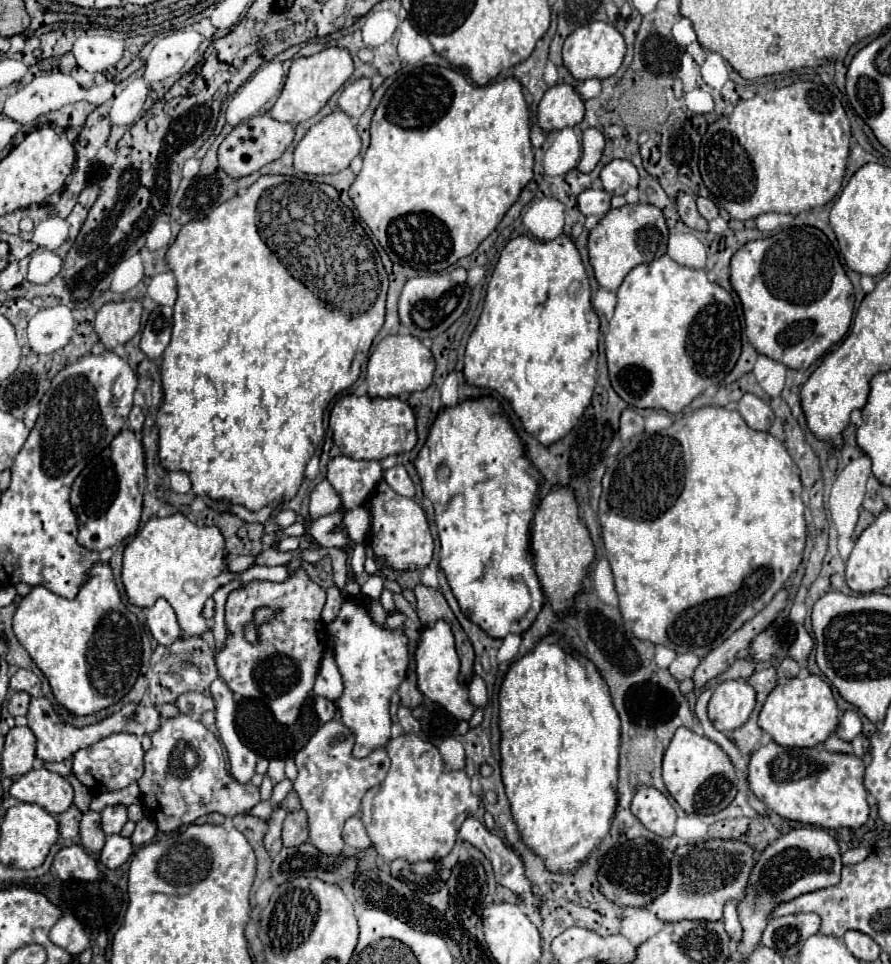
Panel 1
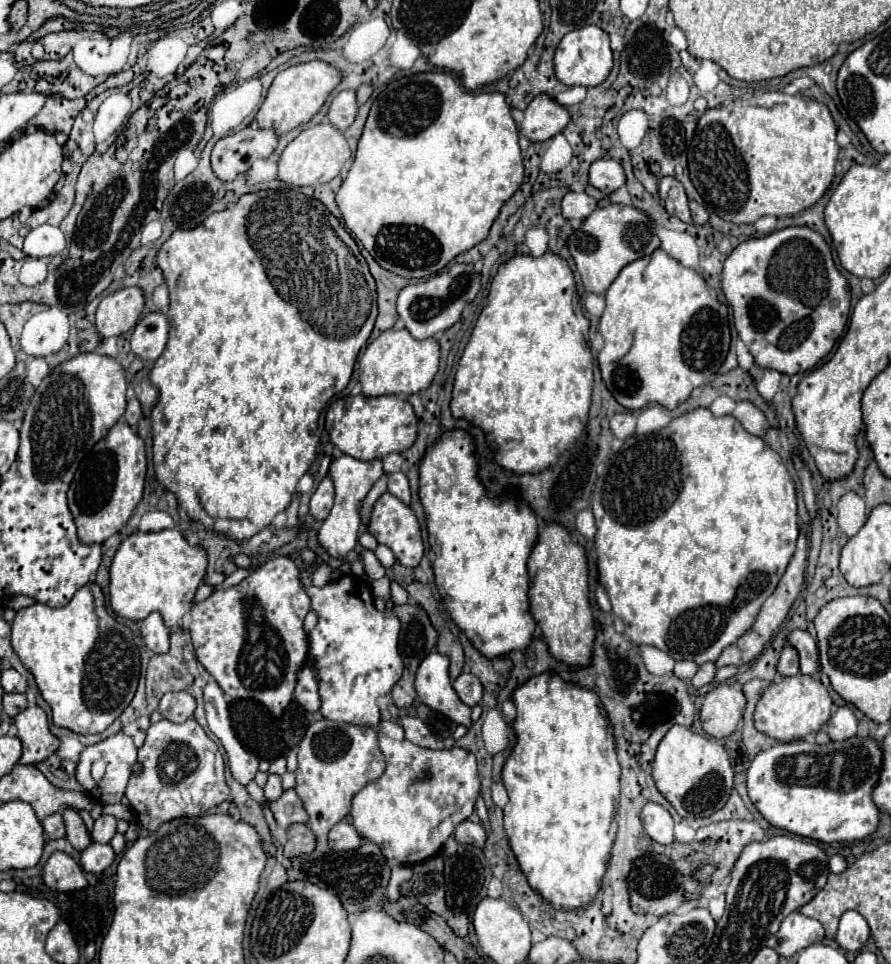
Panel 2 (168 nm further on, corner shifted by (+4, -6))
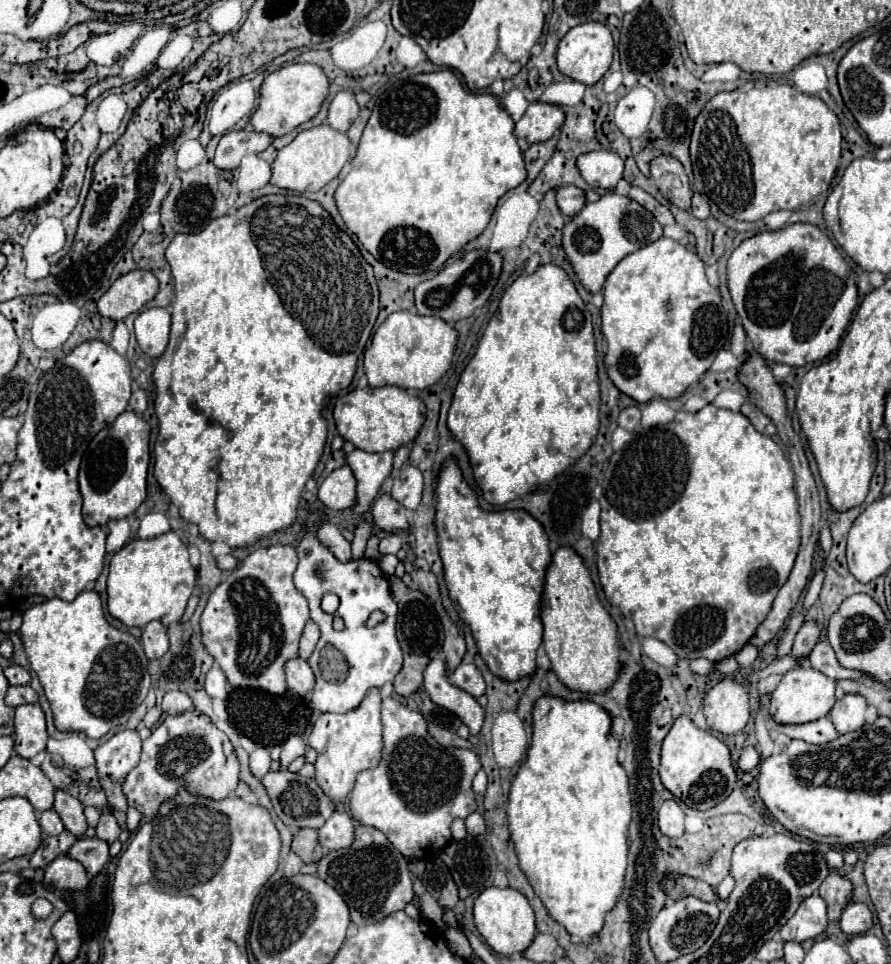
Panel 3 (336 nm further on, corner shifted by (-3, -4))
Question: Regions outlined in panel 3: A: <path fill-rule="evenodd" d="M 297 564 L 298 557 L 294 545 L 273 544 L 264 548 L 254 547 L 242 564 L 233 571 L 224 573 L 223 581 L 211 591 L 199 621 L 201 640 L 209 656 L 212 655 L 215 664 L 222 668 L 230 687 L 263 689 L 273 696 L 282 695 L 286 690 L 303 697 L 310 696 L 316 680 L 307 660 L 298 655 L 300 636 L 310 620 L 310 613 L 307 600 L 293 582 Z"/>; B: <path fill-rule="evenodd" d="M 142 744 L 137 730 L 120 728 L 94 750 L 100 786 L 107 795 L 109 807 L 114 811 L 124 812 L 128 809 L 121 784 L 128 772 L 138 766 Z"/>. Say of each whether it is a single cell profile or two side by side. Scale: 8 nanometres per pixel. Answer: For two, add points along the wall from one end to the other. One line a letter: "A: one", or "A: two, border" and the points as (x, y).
A: two, border (298, 656), (289, 658), (283, 664), (287, 689)
B: one

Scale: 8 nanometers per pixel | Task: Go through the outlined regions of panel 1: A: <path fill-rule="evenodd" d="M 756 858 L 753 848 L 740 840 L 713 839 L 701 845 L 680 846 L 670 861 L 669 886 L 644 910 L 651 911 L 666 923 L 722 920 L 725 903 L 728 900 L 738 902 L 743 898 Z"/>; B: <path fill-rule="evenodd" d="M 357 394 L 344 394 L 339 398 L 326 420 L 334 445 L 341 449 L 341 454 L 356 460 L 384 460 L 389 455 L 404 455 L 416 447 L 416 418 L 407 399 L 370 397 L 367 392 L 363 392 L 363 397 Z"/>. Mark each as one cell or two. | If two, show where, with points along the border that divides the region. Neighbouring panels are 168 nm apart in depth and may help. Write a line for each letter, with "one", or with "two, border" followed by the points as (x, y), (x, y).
A: one
B: one

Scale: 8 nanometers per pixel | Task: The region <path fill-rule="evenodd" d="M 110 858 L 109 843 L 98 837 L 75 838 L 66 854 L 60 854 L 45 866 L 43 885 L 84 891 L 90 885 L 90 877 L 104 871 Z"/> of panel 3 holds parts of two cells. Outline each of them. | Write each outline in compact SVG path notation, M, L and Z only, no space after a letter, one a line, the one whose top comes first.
M98 837L75 838L75 842L65 855L79 861L89 877L97 876L104 871L111 858L109 843Z
M65 854L45 866L43 878L43 885L61 890L84 891L90 885L90 877L81 863Z

